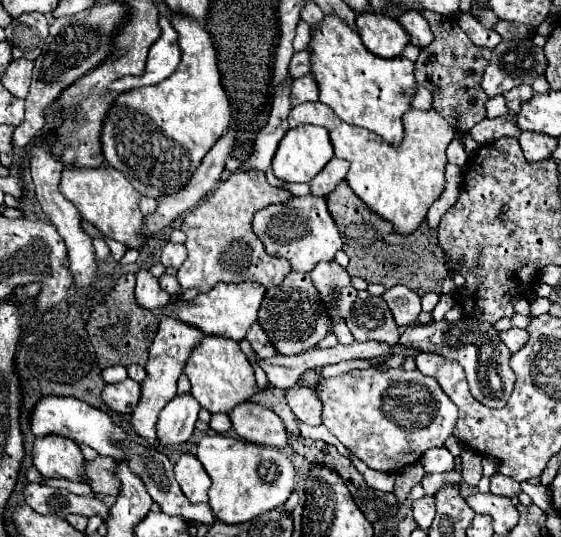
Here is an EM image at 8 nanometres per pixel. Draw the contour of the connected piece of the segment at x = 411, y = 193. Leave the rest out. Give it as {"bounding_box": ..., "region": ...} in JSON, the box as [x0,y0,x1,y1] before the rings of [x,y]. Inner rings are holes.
{"bounding_box":[289,102,453,234],"region":[[[305,102],[289,112],[289,128],[301,124],[325,126],[329,130],[329,138],[333,140],[333,150],[337,158],[345,158],[351,168],[345,176],[351,190],[379,216],[389,220],[393,228],[401,234],[411,234],[425,220],[429,206],[441,196],[445,188],[445,150],[453,140],[453,126],[447,124],[435,110],[409,110],[403,116],[405,120],[405,136],[401,144],[391,146],[385,144],[373,132],[365,128],[351,126],[335,116],[329,106],[321,102]]]}

